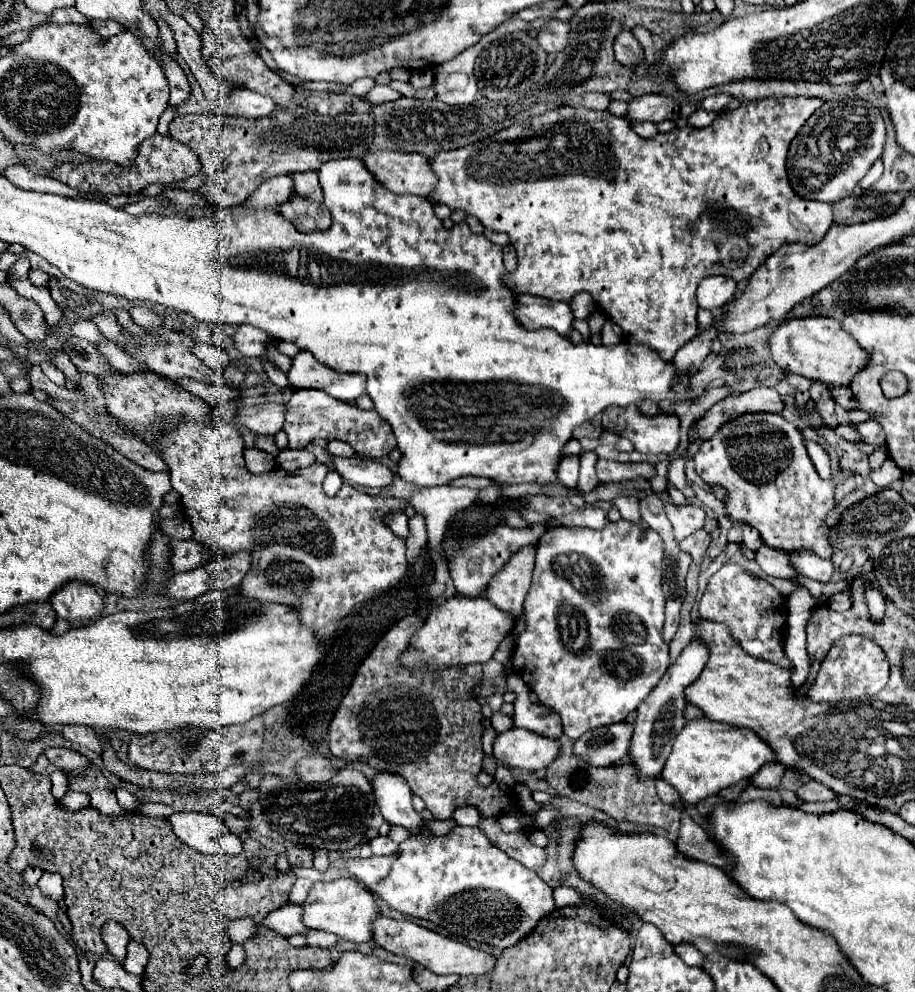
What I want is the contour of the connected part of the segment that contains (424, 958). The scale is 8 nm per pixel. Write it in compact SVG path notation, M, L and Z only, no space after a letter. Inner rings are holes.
M379 916L373 924L373 940L383 946L385 950L393 952L393 954L401 954L407 956L419 964L423 964L425 968L429 968L435 974L457 974L457 976L485 976L487 972L491 972L495 968L495 956L487 954L479 948L473 948L465 942L457 942L451 940L443 934L437 934L433 930L427 930L419 924L413 924L409 920L391 920L385 916Z

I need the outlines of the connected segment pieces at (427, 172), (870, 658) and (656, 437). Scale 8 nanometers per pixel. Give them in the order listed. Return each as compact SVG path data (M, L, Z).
M373 152L363 160L375 178L395 194L429 196L435 190L437 176L431 172L429 158L423 154Z
M859 634L843 636L827 652L825 660L821 662L821 670L815 684L805 694L815 702L839 702L845 698L877 694L887 684L887 680L889 680L889 660L885 652L867 636Z
M639 406L605 408L603 426L605 426L605 430L615 430L621 438L629 438L635 444L635 450L655 456L673 454L676 450L676 442L680 441L680 420L677 415L661 412L657 416L646 416L639 410Z

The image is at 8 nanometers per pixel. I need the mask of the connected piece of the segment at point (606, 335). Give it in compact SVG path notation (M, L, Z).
M607 320L605 326L603 326L603 330L601 330L601 342L607 344L607 346L619 344L621 342L621 328L615 322Z

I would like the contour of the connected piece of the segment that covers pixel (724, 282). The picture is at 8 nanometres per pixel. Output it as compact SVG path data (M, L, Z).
M709 276L697 288L697 304L705 310L721 308L731 302L737 292L737 282L729 276Z

